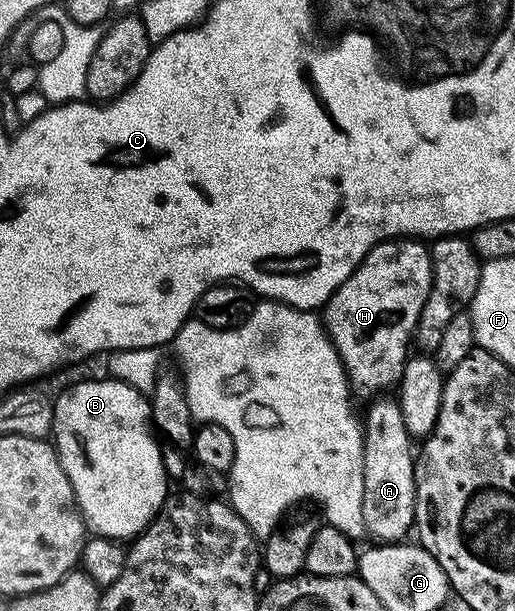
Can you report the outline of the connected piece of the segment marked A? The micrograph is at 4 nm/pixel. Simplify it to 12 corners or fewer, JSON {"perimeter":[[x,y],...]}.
{"perimeter":[[389,395],[363,415],[361,521],[410,536],[415,441]]}

